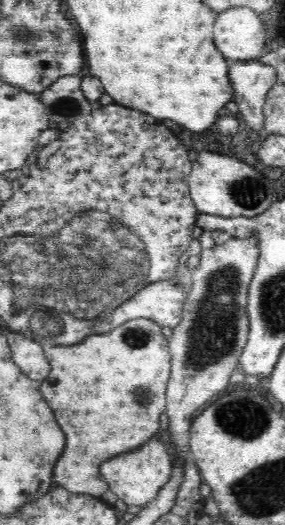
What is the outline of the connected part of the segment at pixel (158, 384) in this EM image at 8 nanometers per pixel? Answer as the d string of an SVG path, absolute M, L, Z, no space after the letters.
M139 318L136 320L128 321L123 325L116 326L110 332L102 334L91 334L85 338L83 343L79 345L71 345L71 347L59 347L51 346L46 347L44 355L49 359L51 363L51 375L41 383L41 393L45 397L45 401L51 405L53 413L55 413L55 419L57 423L61 425L65 437L67 437L67 447L61 455L61 459L57 461L55 469L53 469L53 477L55 477L55 483L59 483L61 488L67 489L73 493L89 494L98 498L101 498L105 492L109 489L107 481L101 475L98 467L108 458L115 457L118 454L124 454L128 451L139 449L145 442L151 441L152 438L158 437L161 433L161 415L165 413L165 387L167 387L167 381L171 375L171 352L169 352L168 338L163 334L161 330L163 327L157 325L154 321Z

